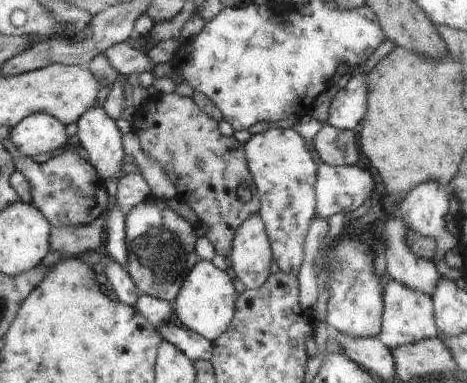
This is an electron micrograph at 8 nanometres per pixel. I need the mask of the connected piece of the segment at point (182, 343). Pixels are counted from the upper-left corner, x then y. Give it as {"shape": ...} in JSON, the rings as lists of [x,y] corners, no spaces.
{"shape":[[[169,320],[167,323],[160,325],[157,330],[163,340],[175,345],[193,363],[196,360],[211,360],[212,343],[205,337],[186,329],[176,320]]]}

